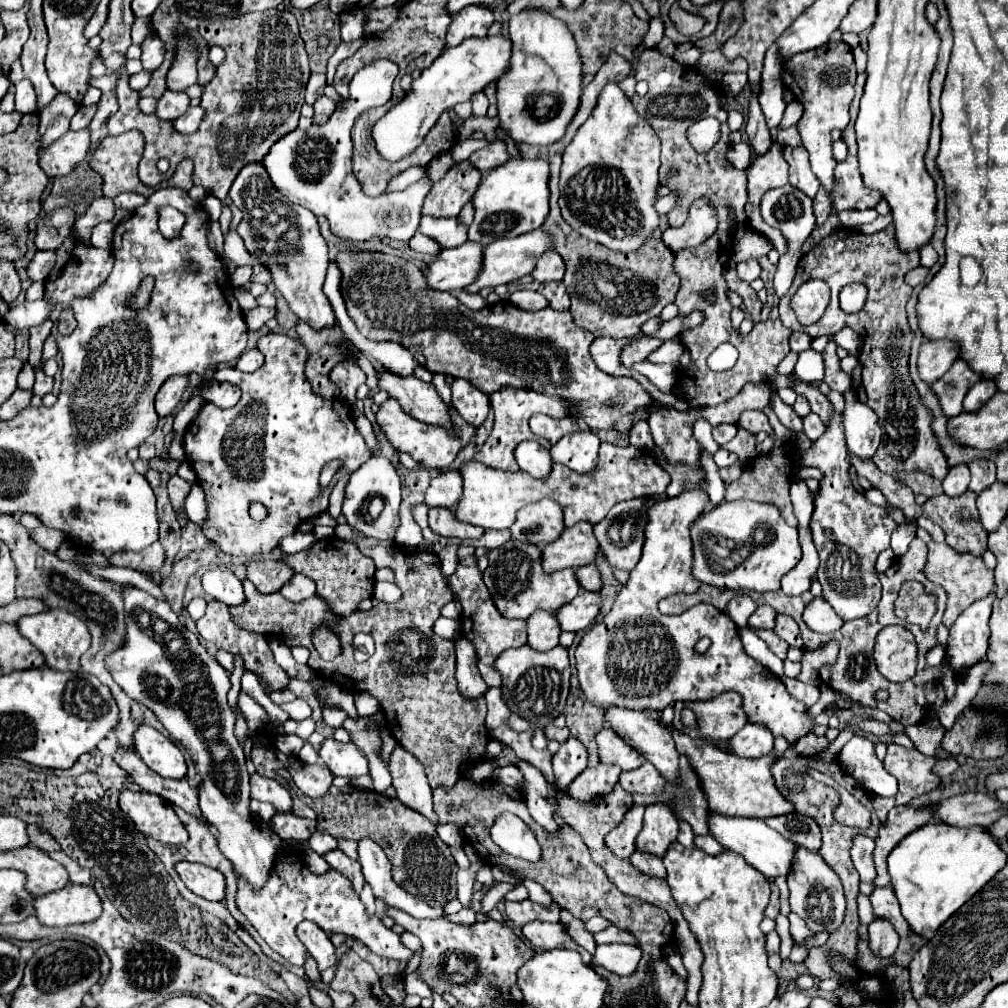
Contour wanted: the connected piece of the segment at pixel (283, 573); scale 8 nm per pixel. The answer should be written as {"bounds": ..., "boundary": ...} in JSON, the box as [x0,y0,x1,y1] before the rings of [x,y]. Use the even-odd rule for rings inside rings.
{"bounds":[246,559,294,593],"boundary":[[[258,559],[246,563],[246,577],[256,585],[260,593],[276,593],[292,579],[294,571],[282,561]]]}

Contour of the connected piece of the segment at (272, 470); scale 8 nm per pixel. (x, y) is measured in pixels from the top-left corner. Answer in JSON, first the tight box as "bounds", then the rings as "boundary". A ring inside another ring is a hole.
{"bounds":[184,333,372,557],"boundary":[[[266,333],[258,339],[258,349],[266,357],[258,371],[242,373],[236,367],[220,367],[214,373],[216,381],[240,387],[240,401],[230,409],[220,409],[214,403],[206,403],[184,435],[186,459],[196,471],[198,483],[204,489],[208,501],[208,521],[202,527],[204,535],[220,545],[224,553],[236,557],[252,557],[276,549],[282,537],[292,535],[298,529],[298,523],[304,523],[316,513],[320,515],[326,511],[330,491],[344,473],[356,471],[354,465],[362,465],[372,457],[364,437],[352,423],[350,405],[344,399],[322,399],[312,391],[304,375],[308,353],[298,339]],[[332,459],[344,459],[344,467],[334,475],[328,487],[320,487],[320,471]],[[250,501],[262,501],[268,507],[268,519],[254,521],[248,515]]]}

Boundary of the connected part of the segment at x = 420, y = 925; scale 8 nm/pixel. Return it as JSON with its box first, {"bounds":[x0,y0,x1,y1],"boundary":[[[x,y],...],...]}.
{"bounds":[386,907,534,1007],"boundary":[[[386,907],[386,915],[422,941],[424,955],[420,975],[436,993],[448,991],[468,1007],[492,1005],[494,997],[500,1003],[522,1003],[522,993],[516,985],[516,971],[534,955],[534,951],[528,949],[508,925],[494,919],[486,919],[484,923],[476,921],[474,925],[456,925],[444,917],[418,921],[408,913],[390,907]]]}

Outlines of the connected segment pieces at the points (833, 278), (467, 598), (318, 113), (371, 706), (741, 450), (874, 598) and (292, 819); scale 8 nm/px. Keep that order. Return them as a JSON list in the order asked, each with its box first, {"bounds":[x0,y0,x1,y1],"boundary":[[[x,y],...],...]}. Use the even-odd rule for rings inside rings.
[{"bounds":[780,223,948,479],"boundary":[[[890,223],[886,229],[882,229],[880,233],[874,233],[874,235],[864,235],[860,231],[854,231],[854,229],[842,229],[838,233],[832,233],[828,237],[824,237],[816,247],[814,251],[810,251],[808,255],[804,255],[798,263],[798,273],[796,273],[796,279],[794,281],[804,281],[804,275],[808,279],[812,277],[818,277],[818,279],[824,279],[830,289],[832,289],[832,299],[830,299],[830,305],[828,305],[828,311],[824,313],[824,317],[810,325],[810,327],[804,327],[798,323],[792,307],[790,307],[790,301],[788,301],[788,295],[784,295],[780,299],[780,321],[792,329],[792,331],[804,331],[808,333],[810,337],[814,335],[830,335],[834,331],[840,331],[840,323],[842,325],[848,325],[850,329],[854,329],[858,335],[862,335],[864,339],[864,349],[866,351],[876,351],[876,361],[862,361],[862,367],[854,369],[854,379],[858,385],[852,385],[852,391],[856,393],[858,401],[866,403],[880,419],[880,427],[882,427],[882,445],[876,453],[876,457],[872,459],[876,463],[876,467],[886,473],[886,475],[896,475],[900,471],[922,471],[930,477],[936,477],[936,479],[944,479],[946,473],[948,473],[948,463],[946,463],[946,457],[944,453],[940,451],[938,443],[936,443],[936,437],[930,429],[930,423],[932,423],[932,415],[930,411],[920,403],[920,395],[918,391],[912,387],[912,381],[908,377],[908,353],[910,353],[910,343],[912,343],[912,331],[908,329],[908,319],[906,319],[906,303],[912,295],[912,287],[904,283],[904,275],[906,271],[914,269],[920,265],[920,253],[900,253],[900,249],[896,249],[896,239],[894,239],[894,225]],[[848,283],[864,283],[868,287],[868,301],[862,309],[862,315],[846,315],[840,305],[838,305],[838,291],[848,285]]]},{"bounds":[447,557,526,687],"boundary":[[[476,557],[462,559],[460,565],[458,565],[458,571],[455,571],[454,575],[450,577],[447,585],[453,593],[456,593],[457,599],[462,605],[462,635],[476,649],[476,657],[478,657],[476,665],[478,665],[482,679],[490,687],[500,687],[500,675],[494,671],[492,663],[502,651],[506,651],[510,647],[522,647],[526,643],[526,621],[506,619],[498,613],[496,605],[490,599],[490,593],[488,593],[484,581],[482,581],[482,573],[478,569]]]},{"bounds":[314,95,336,123],"boundary":[[[320,95],[316,99],[316,103],[314,103],[314,123],[324,123],[330,117],[330,113],[334,111],[334,107],[336,105],[334,105],[334,101],[330,97]]]},{"bounds":[354,693,380,717],"boundary":[[[356,693],[356,695],[354,695],[354,703],[356,703],[356,709],[358,709],[358,713],[360,713],[362,717],[370,717],[370,715],[374,715],[376,711],[380,711],[378,701],[376,701],[372,695],[368,695],[368,693]]]},{"bounds":[722,424,757,464],"boundary":[[[737,424],[738,432],[736,437],[722,446],[724,449],[728,449],[736,453],[740,462],[743,464],[753,461],[756,458],[755,447],[757,440],[755,435],[747,432],[745,429]]]},{"bounds":[798,411,898,621],"boundary":[[[832,411],[826,433],[812,443],[810,449],[798,453],[798,465],[818,467],[824,471],[810,521],[812,539],[820,555],[816,577],[824,589],[824,599],[844,621],[866,617],[876,609],[882,591],[874,571],[876,559],[884,549],[890,547],[890,535],[898,525],[882,507],[870,503],[858,489],[854,489],[848,473],[850,461],[844,443],[842,413]]]},{"bounds":[270,813,316,841],"boundary":[[[276,813],[270,819],[270,823],[274,827],[274,833],[282,841],[286,841],[286,839],[308,841],[310,835],[316,831],[316,821],[310,821],[310,819],[304,819],[304,817],[296,817],[294,813]]]}]

